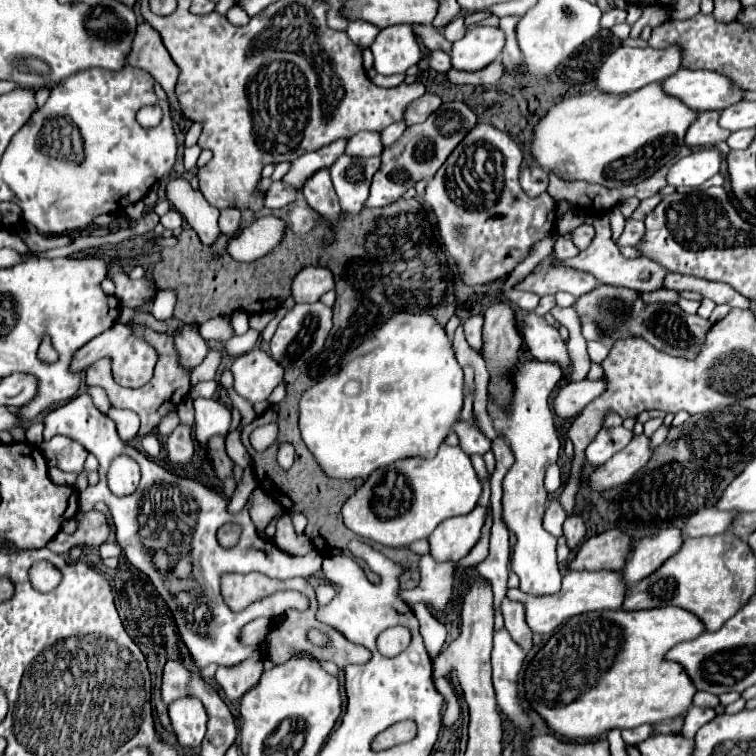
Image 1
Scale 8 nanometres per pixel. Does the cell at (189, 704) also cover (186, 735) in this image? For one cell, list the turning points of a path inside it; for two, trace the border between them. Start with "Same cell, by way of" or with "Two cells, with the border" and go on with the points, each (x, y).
Same cell, by way of (181, 717), (183, 731)

